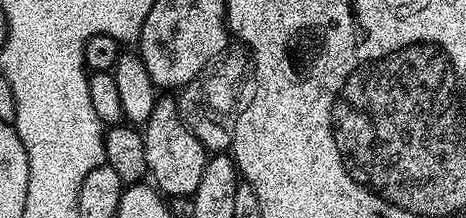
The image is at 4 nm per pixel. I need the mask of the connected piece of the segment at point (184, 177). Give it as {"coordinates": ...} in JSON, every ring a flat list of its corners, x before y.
{"coordinates":[[156,99,153,114,149,114,147,123,142,125,141,133,147,171,154,187,167,198,194,196,198,184,201,183,201,174,207,165,209,153,202,142,189,130,189,126,185,126,179,113,178,103,174,99]]}

